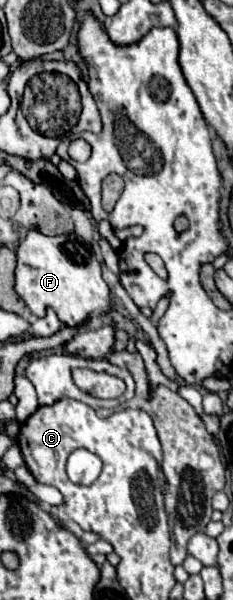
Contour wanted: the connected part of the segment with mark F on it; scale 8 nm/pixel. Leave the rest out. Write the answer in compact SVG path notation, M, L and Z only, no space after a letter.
M29 232L17 248L17 294L25 300L35 316L43 316L47 308L53 308L59 320L69 326L83 326L93 316L103 316L111 310L109 286L101 276L101 264L95 258L93 248L81 238L69 236L43 236L41 232Z

